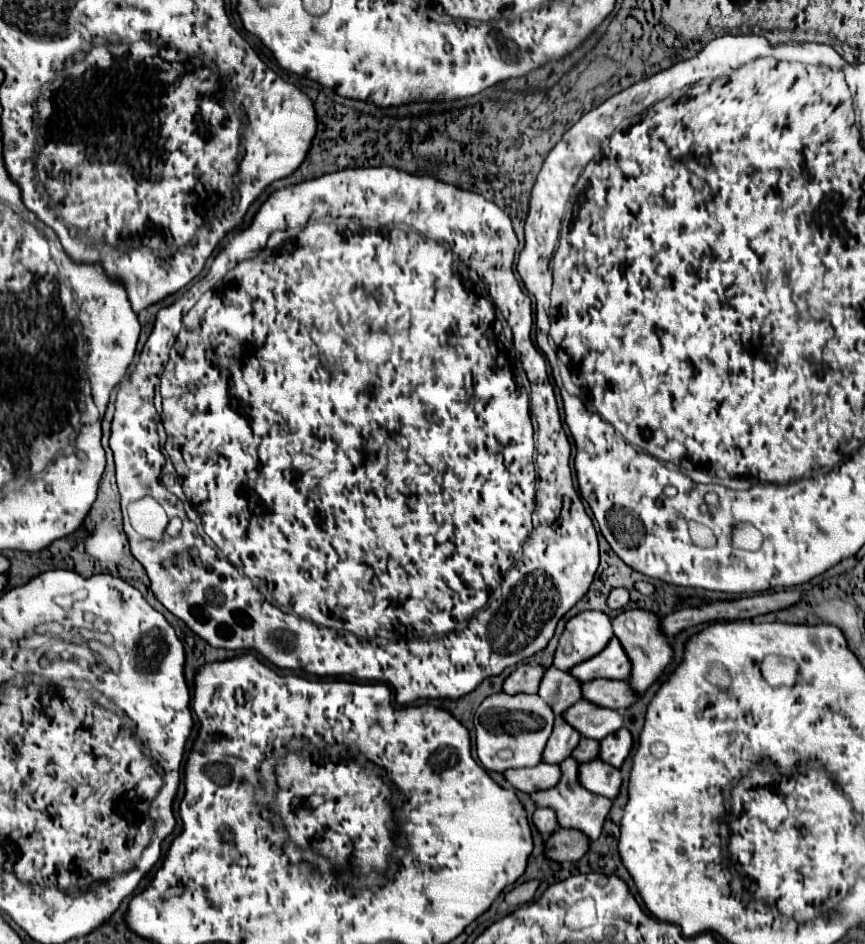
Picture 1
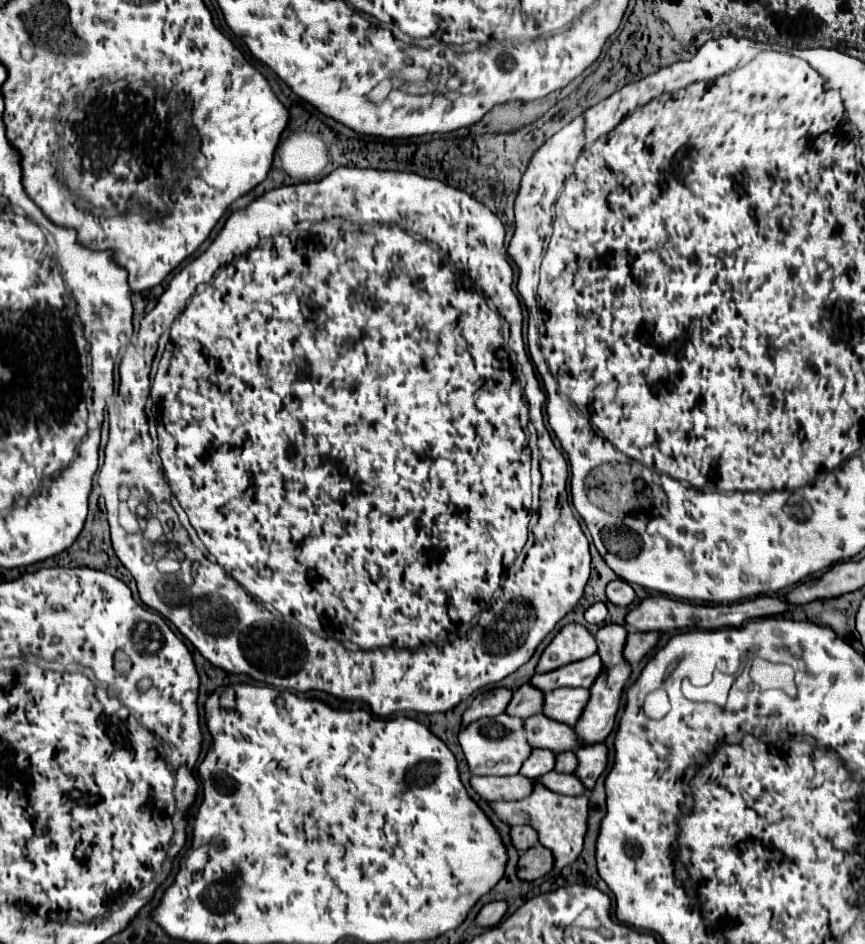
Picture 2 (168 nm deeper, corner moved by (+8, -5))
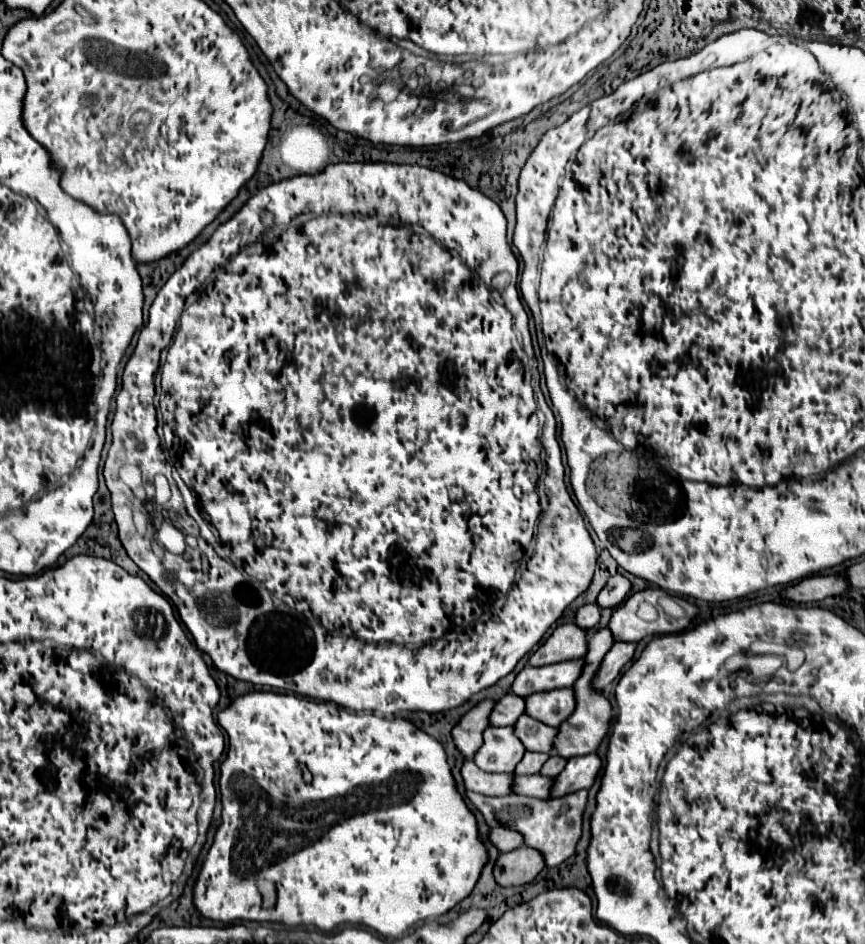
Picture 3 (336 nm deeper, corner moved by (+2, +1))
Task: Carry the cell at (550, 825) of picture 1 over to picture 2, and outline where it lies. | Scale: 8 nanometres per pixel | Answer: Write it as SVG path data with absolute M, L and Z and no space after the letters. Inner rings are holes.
M517 825L511 829L511 841L519 851L527 851L529 847L539 843L539 835L529 825Z

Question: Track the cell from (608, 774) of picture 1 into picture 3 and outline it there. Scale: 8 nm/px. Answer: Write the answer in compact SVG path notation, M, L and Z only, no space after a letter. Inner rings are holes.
M525 775L513 777L511 793L523 795L523 797L535 797L535 799L547 799L549 797L549 785L553 785L553 779L541 777L541 775Z

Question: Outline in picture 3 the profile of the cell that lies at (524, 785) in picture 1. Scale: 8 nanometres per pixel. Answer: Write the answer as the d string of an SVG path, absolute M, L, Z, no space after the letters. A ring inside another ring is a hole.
M473 761L463 763L461 777L463 777L467 791L475 791L481 795L493 795L493 797L509 795L509 781L513 781L513 775L481 771Z

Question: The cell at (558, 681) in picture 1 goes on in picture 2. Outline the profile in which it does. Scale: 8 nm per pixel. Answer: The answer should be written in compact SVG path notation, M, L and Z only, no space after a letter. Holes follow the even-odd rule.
M525 683L513 693L513 699L507 707L507 713L527 719L531 715L541 713L543 705L545 705L545 693L541 689L537 689L535 685Z

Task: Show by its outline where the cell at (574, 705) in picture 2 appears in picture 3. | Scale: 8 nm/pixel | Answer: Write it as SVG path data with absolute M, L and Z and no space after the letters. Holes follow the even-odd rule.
M553 689L525 697L525 713L549 727L561 725L573 713L573 689Z

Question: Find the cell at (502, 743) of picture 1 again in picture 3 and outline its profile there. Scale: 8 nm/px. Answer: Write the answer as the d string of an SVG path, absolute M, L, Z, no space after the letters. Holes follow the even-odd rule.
M493 727L483 733L483 747L473 757L475 765L489 773L513 773L525 747L513 737L513 727Z

